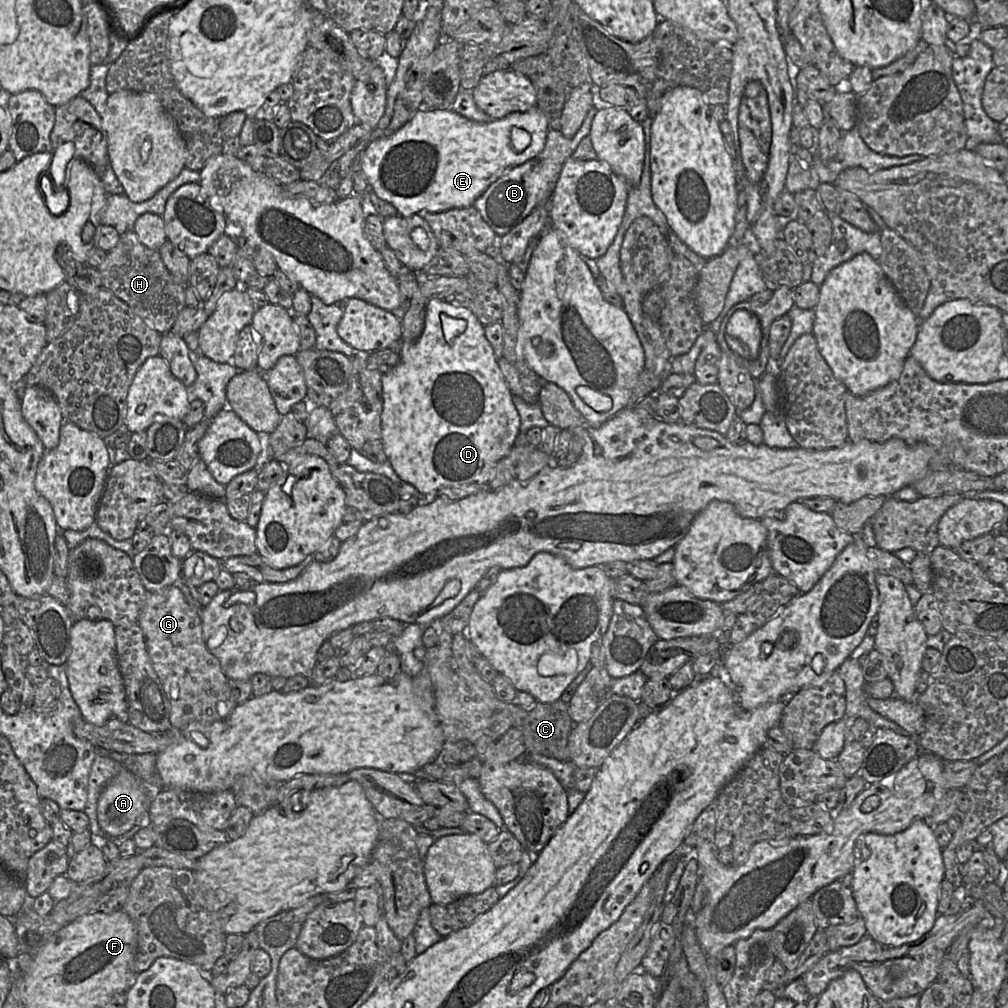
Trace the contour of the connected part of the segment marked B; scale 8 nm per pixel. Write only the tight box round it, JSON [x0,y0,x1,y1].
[472,106,596,237]

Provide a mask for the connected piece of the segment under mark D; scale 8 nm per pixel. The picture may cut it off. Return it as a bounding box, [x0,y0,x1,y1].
[381,299,520,494]

